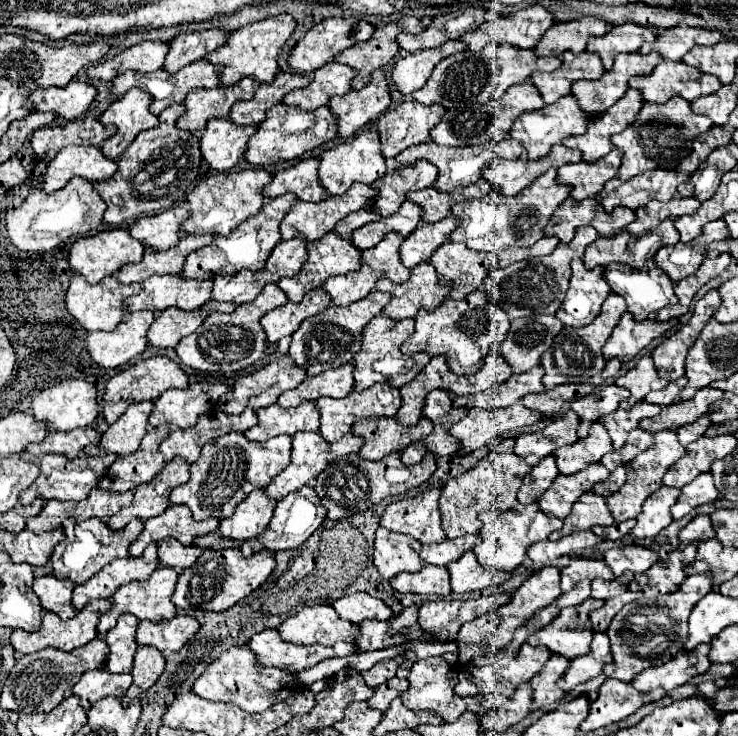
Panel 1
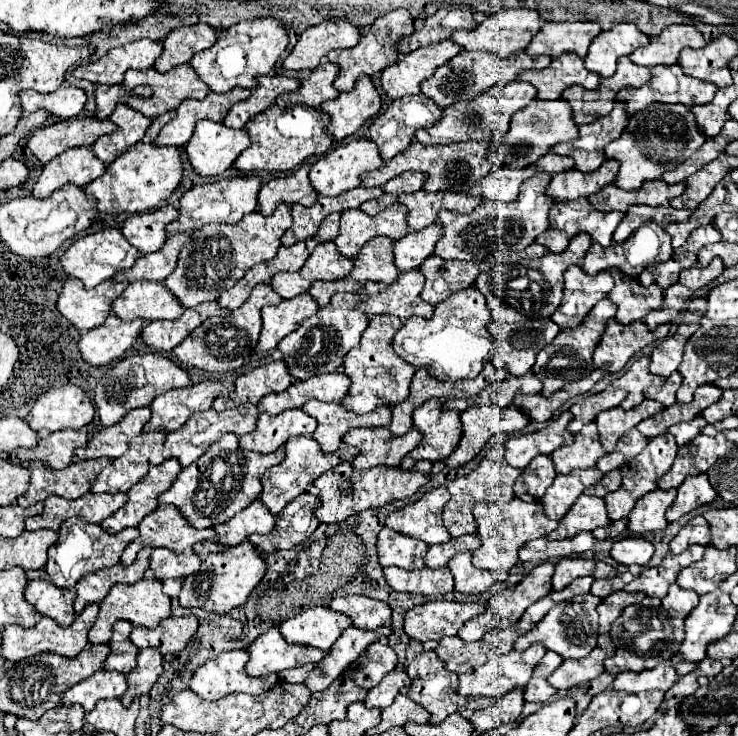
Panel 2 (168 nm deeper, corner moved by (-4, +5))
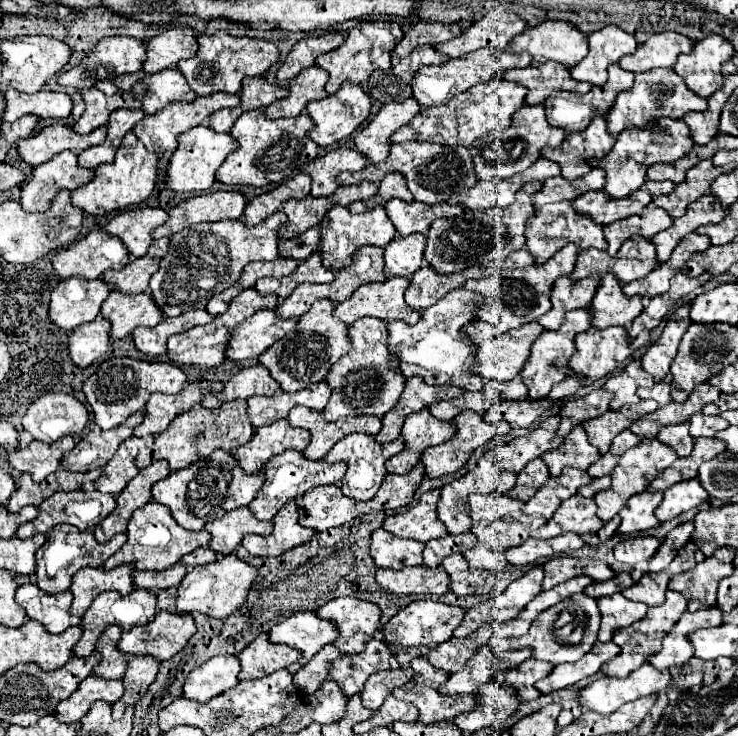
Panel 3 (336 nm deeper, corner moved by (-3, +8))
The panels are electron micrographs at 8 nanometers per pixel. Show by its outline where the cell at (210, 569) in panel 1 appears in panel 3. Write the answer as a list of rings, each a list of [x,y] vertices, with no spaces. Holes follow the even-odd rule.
[[[234,553],[222,561],[208,563],[206,567],[190,567],[186,577],[178,587],[176,611],[178,615],[186,613],[204,613],[208,617],[228,617],[236,611],[248,597],[248,589],[256,579],[256,569],[246,561],[238,559]]]

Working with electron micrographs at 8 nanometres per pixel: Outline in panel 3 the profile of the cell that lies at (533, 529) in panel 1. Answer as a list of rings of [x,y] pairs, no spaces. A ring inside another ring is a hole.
[[[472,493],[468,503],[470,503],[470,517],[472,517],[470,533],[476,535],[478,543],[470,551],[464,551],[464,559],[468,561],[470,567],[476,567],[476,569],[486,569],[492,573],[504,571],[506,569],[506,557],[504,557],[506,549],[518,547],[520,543],[524,543],[530,537],[530,533],[534,529],[538,529],[546,523],[542,517],[524,515],[522,501],[510,499],[510,497],[500,495],[500,493],[488,493],[488,495]]]

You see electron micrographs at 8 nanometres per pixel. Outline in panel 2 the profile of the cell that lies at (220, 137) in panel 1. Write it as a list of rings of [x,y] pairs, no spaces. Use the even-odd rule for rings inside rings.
[[[203,120],[187,142],[187,158],[201,176],[219,176],[229,170],[235,158],[249,146],[247,130],[233,130],[221,122]]]

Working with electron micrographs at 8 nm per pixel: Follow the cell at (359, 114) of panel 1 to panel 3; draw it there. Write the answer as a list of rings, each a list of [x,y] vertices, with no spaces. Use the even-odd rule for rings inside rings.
[[[344,83],[336,95],[330,95],[322,101],[310,101],[306,105],[306,113],[310,115],[310,119],[314,121],[314,129],[308,133],[308,137],[318,143],[320,147],[338,143],[340,139],[348,137],[350,133],[354,133],[370,115],[370,99],[368,95],[362,91],[360,85],[352,85],[352,83]]]

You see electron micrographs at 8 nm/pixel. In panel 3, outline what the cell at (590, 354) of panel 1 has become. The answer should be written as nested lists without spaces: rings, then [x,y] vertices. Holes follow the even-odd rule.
[[[578,309],[566,313],[562,325],[556,331],[544,331],[534,345],[530,347],[530,357],[526,359],[526,365],[532,365],[532,373],[522,373],[522,381],[528,387],[528,399],[544,399],[552,385],[560,383],[570,375],[570,369],[566,367],[566,359],[574,353],[574,337],[590,327],[590,311],[588,309]]]

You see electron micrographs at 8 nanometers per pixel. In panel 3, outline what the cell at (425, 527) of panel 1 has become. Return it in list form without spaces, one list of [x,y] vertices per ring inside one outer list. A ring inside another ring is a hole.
[[[438,489],[426,491],[414,507],[406,509],[404,513],[396,513],[396,515],[386,517],[382,527],[398,537],[416,539],[422,543],[426,543],[430,539],[440,539],[448,531],[446,531],[444,523],[440,523],[440,519],[436,517],[438,499],[440,499]]]

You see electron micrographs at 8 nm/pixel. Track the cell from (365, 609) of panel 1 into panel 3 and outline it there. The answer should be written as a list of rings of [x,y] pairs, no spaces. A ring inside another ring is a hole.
[[[338,597],[322,605],[316,615],[320,619],[328,619],[338,629],[338,639],[334,645],[346,653],[354,655],[364,649],[364,645],[374,637],[380,627],[380,607],[362,601],[356,597]]]

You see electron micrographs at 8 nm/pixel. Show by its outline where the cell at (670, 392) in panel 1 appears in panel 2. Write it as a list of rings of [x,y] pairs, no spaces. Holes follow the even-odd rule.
[[[667,380],[663,386],[651,386],[649,390],[645,390],[645,396],[653,398],[657,402],[663,402],[663,406],[671,406],[677,402],[675,392],[677,392],[677,386]]]

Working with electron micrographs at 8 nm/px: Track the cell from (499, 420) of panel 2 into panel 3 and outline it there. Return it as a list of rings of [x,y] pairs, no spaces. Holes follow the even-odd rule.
[[[462,411],[456,419],[454,419],[454,425],[456,425],[456,433],[452,439],[436,445],[436,447],[430,447],[426,449],[422,455],[420,455],[420,463],[424,465],[426,469],[426,477],[430,479],[438,479],[438,477],[444,477],[444,475],[452,475],[456,473],[466,461],[468,457],[472,455],[472,451],[480,445],[484,445],[486,441],[490,441],[494,435],[498,433],[508,433],[510,431],[510,425],[508,423],[500,423],[500,425],[490,425],[482,419],[482,415],[474,413],[474,411]]]

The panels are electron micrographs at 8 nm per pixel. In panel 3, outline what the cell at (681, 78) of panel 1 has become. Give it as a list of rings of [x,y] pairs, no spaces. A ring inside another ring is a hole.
[[[652,69],[646,73],[638,73],[632,89],[622,91],[622,95],[618,95],[614,107],[610,109],[610,115],[606,115],[608,133],[618,135],[624,129],[632,129],[632,127],[642,129],[654,123],[658,117],[680,119],[688,111],[706,111],[706,99],[702,99],[700,95],[694,95],[686,87],[682,77],[678,77],[672,69]]]

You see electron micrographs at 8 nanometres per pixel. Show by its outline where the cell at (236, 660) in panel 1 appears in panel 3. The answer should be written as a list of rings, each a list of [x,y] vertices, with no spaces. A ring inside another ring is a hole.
[[[216,655],[186,677],[182,697],[192,701],[210,701],[222,691],[238,685],[238,673],[240,663],[236,655]]]

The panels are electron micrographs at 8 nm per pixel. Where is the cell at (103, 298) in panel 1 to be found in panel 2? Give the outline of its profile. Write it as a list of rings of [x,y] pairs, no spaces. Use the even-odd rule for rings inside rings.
[[[69,278],[63,284],[57,308],[67,320],[71,320],[77,330],[87,332],[105,322],[105,318],[111,314],[113,300],[119,296],[117,290],[125,288],[127,282],[115,280],[105,280],[95,288],[85,288],[83,282],[79,282],[77,278]]]

